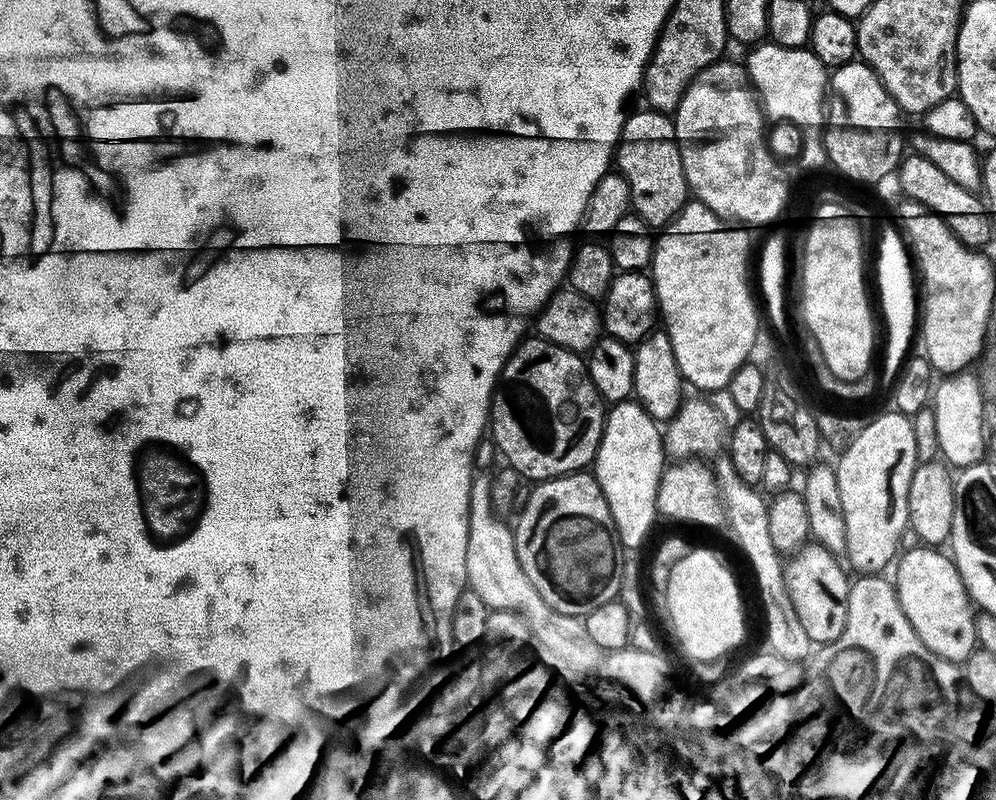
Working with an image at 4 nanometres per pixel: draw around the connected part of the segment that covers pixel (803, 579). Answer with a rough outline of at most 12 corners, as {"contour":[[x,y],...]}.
{"contour":[[805,544],[785,586],[813,645],[834,642],[848,617],[837,553]]}

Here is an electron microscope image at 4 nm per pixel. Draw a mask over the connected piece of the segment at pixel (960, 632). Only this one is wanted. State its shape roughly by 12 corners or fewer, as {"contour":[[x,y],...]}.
{"contour":[[905,551],[894,583],[930,651],[963,662],[977,613],[951,555]]}

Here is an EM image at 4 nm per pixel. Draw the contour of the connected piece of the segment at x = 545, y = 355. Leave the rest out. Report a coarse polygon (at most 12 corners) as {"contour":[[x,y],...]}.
{"contour":[[521,339],[490,436],[525,481],[587,469],[606,404],[585,357]]}

